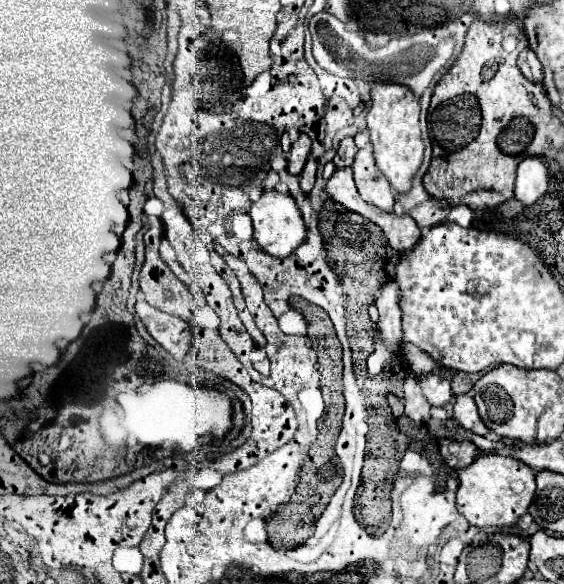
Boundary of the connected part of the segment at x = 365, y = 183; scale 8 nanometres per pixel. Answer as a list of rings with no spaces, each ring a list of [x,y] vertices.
[[[362,131],[354,137],[358,153],[352,163],[352,171],[356,177],[356,187],[358,193],[362,195],[364,201],[376,205],[382,211],[392,211],[394,207],[394,195],[392,187],[386,181],[386,177],[376,169],[374,157],[372,157],[372,145],[368,139],[368,131]]]

